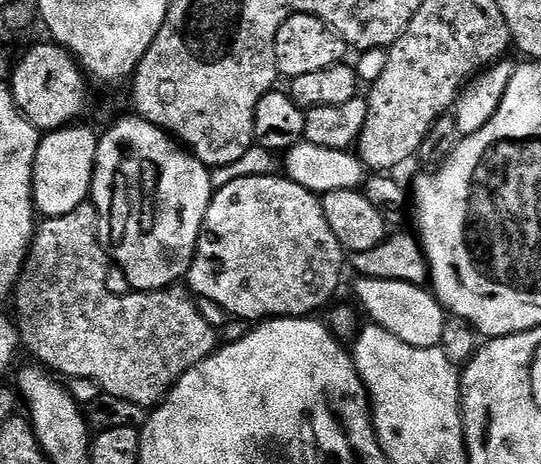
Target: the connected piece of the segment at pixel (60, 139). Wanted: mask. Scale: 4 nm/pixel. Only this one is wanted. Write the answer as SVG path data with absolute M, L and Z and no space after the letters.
M73 123L63 129L45 132L41 136L32 176L32 203L41 218L67 215L74 211L74 207L89 200L96 166L98 137L95 132L92 134L82 126L83 124Z

